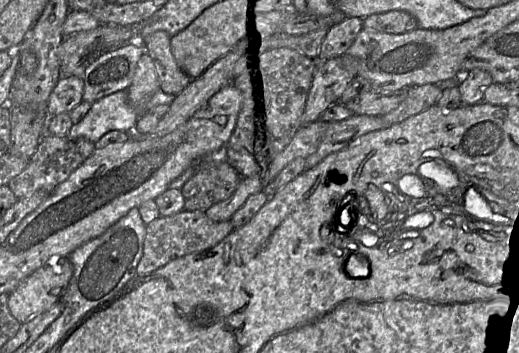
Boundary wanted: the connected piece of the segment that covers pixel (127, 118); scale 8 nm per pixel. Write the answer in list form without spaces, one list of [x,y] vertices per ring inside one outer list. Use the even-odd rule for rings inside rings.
[[[120,90],[93,102],[84,118],[72,125],[67,138],[73,141],[84,138],[96,143],[104,134],[112,130],[126,132],[130,138],[130,135],[135,135],[137,119],[138,113],[129,103],[127,90]]]

